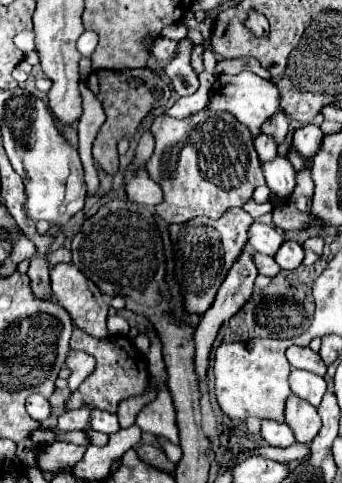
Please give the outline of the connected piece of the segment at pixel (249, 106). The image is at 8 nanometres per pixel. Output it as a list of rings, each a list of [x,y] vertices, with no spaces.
[[[243,71],[239,75],[219,75],[209,91],[207,109],[233,113],[233,117],[237,117],[237,121],[241,121],[253,133],[253,137],[261,135],[261,125],[265,121],[269,121],[275,113],[283,111],[279,103],[279,89],[271,81],[265,81],[251,71]]]

